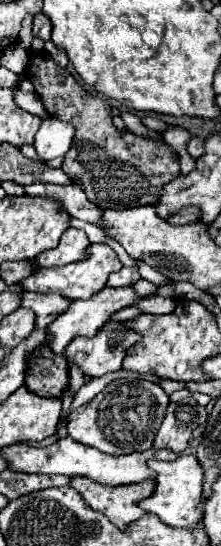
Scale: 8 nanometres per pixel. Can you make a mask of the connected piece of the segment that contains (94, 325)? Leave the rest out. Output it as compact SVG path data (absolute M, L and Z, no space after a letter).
M106 286L104 290L100 290L98 294L94 294L94 296L88 298L88 300L74 300L72 306L70 306L64 314L60 314L60 316L48 326L50 334L54 334L54 340L50 340L50 348L52 348L56 354L62 354L62 352L66 350L66 346L70 344L72 338L98 334L98 332L102 330L102 326L110 320L112 314L116 314L118 310L124 310L124 308L134 306L138 300L140 300L140 296L134 292L132 286L126 286L126 288L108 288L108 286Z

